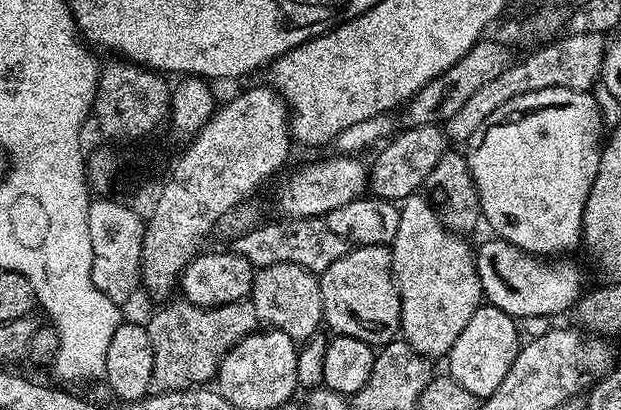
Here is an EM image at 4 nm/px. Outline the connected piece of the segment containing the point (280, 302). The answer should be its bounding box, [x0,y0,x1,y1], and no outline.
[250,263,324,339]

